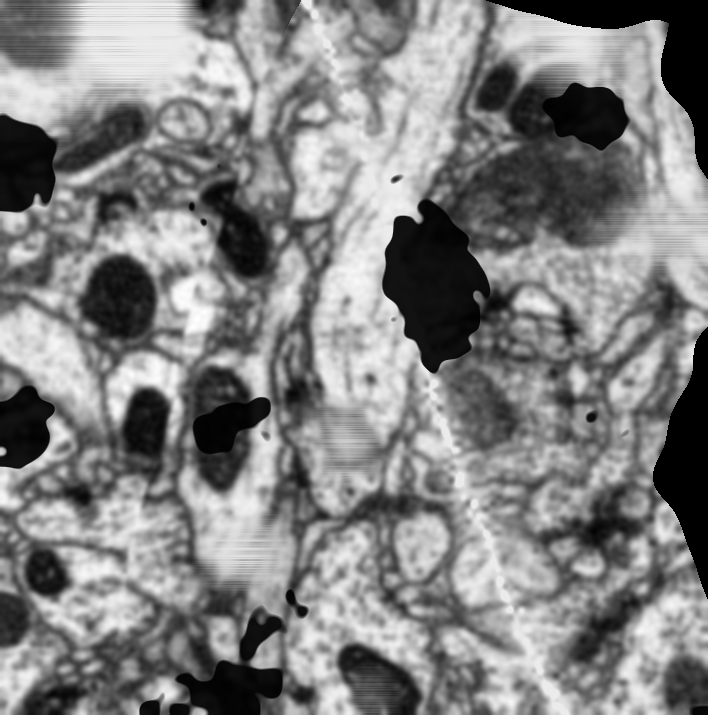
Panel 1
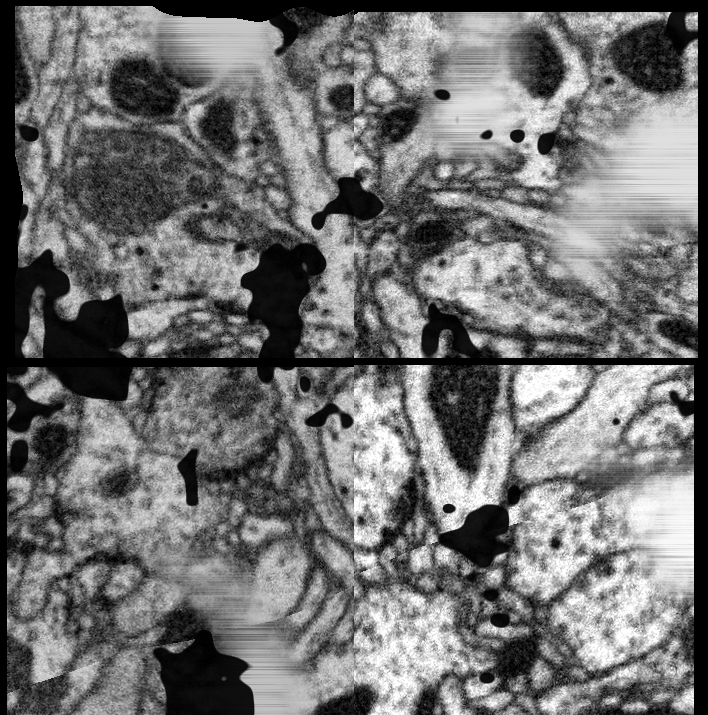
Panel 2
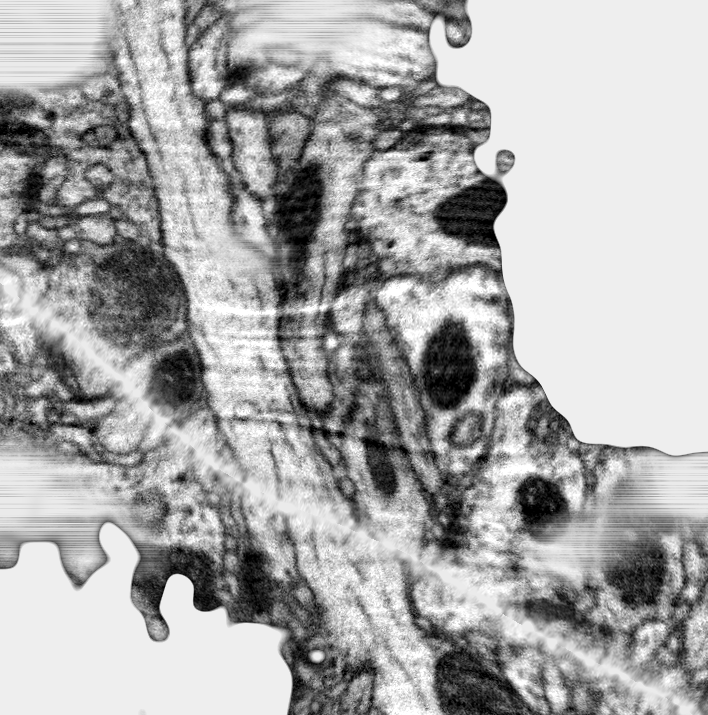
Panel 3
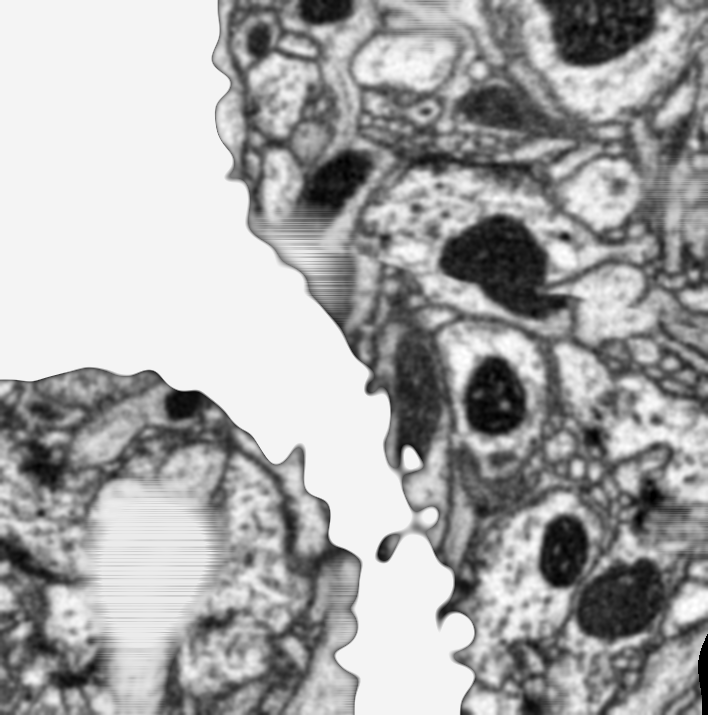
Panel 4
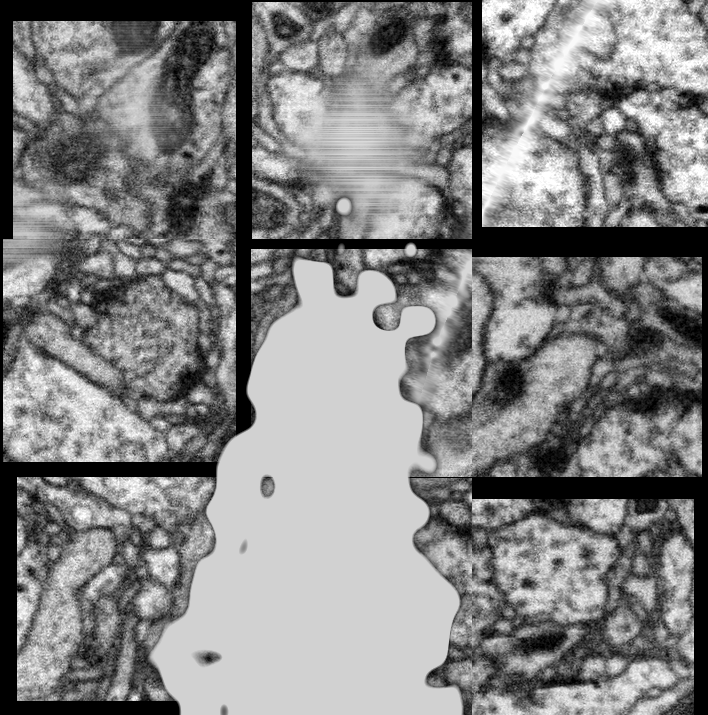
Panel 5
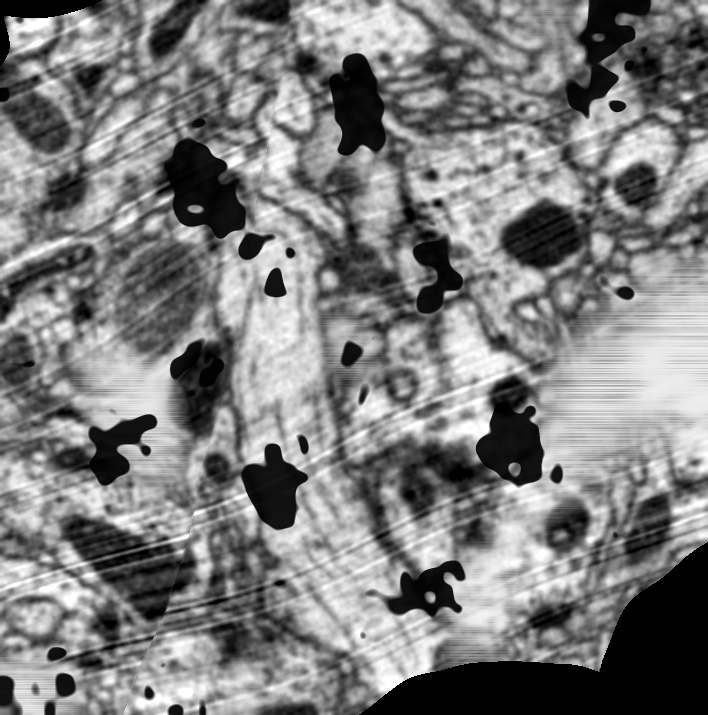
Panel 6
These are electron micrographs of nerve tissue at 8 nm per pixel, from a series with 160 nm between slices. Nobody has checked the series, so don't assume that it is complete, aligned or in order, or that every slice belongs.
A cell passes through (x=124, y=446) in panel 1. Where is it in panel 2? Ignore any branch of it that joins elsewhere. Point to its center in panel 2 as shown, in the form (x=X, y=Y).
(x=548, y=385)

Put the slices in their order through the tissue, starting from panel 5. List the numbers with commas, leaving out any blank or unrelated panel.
5, 2, 1, 4, 3, 6

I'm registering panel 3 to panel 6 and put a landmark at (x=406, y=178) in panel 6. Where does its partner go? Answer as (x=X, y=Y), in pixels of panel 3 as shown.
(x=356, y=184)

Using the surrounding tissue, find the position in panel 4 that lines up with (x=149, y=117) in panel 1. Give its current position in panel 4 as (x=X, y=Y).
(x=463, y=103)

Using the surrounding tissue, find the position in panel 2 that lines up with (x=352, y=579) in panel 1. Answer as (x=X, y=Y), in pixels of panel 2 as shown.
(x=371, y=602)

